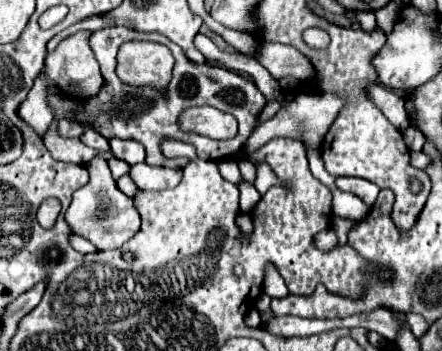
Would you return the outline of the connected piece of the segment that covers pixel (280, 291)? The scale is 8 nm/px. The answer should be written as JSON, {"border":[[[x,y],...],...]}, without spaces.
{"border":[[[268,268],[268,276],[266,276],[266,294],[272,298],[282,298],[288,294],[288,288],[282,280],[282,276],[278,274],[276,268]]]}

